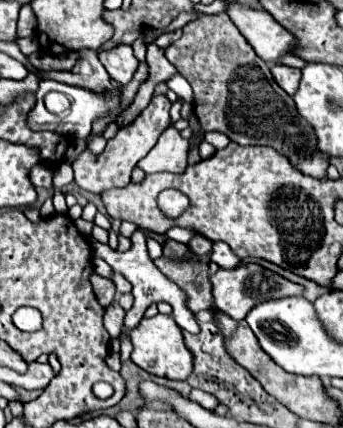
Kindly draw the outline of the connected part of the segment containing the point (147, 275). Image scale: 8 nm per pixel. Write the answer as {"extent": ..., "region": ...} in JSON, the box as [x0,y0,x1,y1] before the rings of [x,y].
{"extent":[91,231,199,333],"region":[[[135,231],[135,233],[131,235],[131,249],[125,251],[125,253],[117,253],[117,251],[113,251],[109,245],[103,245],[103,243],[91,239],[93,255],[105,259],[117,273],[121,273],[121,275],[133,285],[133,291],[131,291],[131,293],[133,293],[133,297],[135,297],[135,303],[133,303],[133,307],[131,307],[131,309],[127,311],[127,315],[125,315],[125,325],[127,325],[129,329],[137,327],[139,321],[141,321],[141,317],[143,317],[143,313],[145,313],[145,309],[147,309],[151,303],[167,301],[167,303],[171,303],[171,307],[173,307],[173,319],[175,319],[175,323],[177,323],[181,329],[189,331],[189,333],[197,333],[197,331],[199,331],[199,325],[197,325],[193,313],[191,313],[191,311],[187,309],[187,305],[185,305],[185,293],[181,293],[181,289],[179,289],[173,281],[169,281],[165,275],[161,275],[159,269],[153,265],[151,257],[149,257],[149,253],[147,253],[145,239],[147,239],[145,233]]]}

